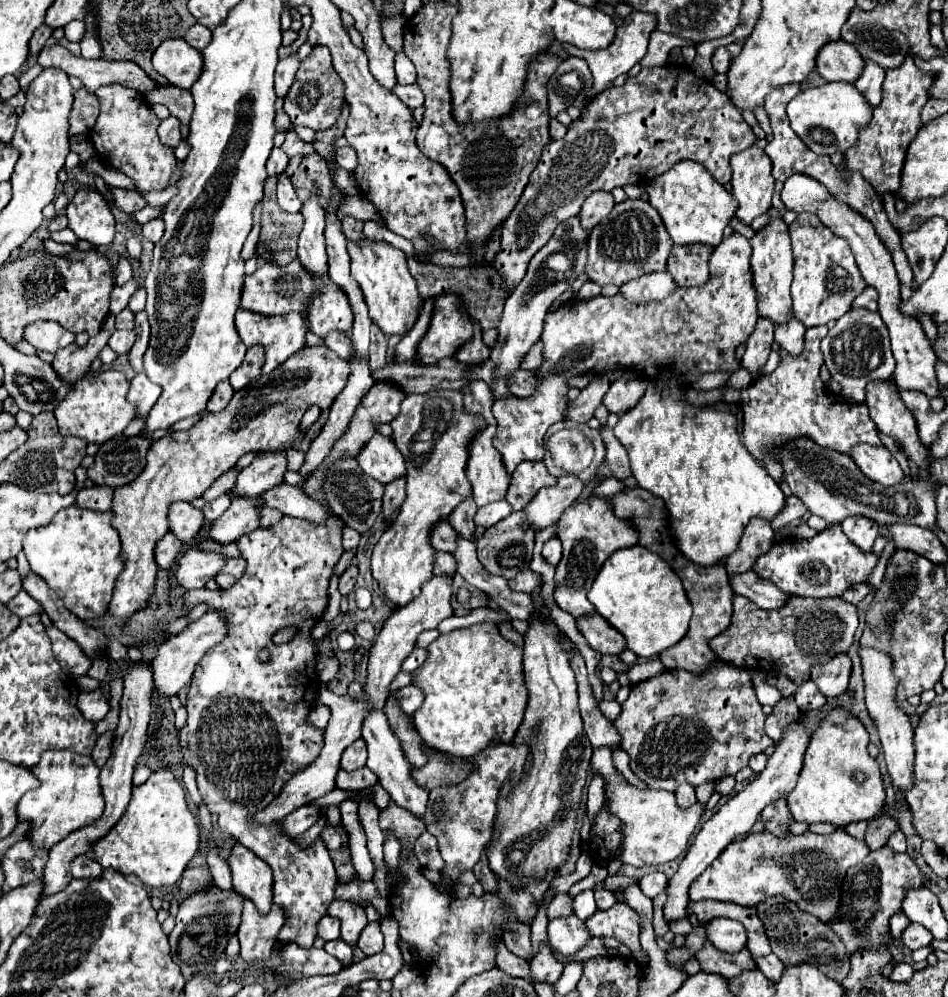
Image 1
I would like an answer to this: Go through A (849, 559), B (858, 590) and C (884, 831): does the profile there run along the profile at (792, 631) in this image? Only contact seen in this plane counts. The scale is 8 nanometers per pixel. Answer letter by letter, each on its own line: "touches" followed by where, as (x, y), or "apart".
A: touches (814, 597)
B: touches (847, 601)
C: apart

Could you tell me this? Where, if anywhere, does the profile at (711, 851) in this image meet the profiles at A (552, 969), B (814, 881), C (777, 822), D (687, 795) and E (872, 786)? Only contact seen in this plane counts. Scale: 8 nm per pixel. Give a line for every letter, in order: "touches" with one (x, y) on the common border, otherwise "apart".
A: apart
B: touches (706, 868)
C: touches (769, 803)
D: apart
E: touches (802, 764)

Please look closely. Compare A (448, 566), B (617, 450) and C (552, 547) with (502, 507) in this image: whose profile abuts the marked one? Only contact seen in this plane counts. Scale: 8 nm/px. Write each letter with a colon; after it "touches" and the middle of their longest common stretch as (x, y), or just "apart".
A: apart
B: apart
C: apart

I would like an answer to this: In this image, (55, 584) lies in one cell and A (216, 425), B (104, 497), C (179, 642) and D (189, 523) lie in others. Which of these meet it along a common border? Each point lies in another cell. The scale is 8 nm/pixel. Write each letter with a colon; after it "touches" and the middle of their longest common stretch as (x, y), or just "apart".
A: touches (120, 557)
B: touches (91, 508)
C: apart
D: apart

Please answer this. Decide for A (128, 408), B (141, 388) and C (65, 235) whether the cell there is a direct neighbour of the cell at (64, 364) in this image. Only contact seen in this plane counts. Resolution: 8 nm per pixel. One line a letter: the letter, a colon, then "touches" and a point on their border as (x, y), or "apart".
A: touches (81, 378)
B: apart
C: apart

